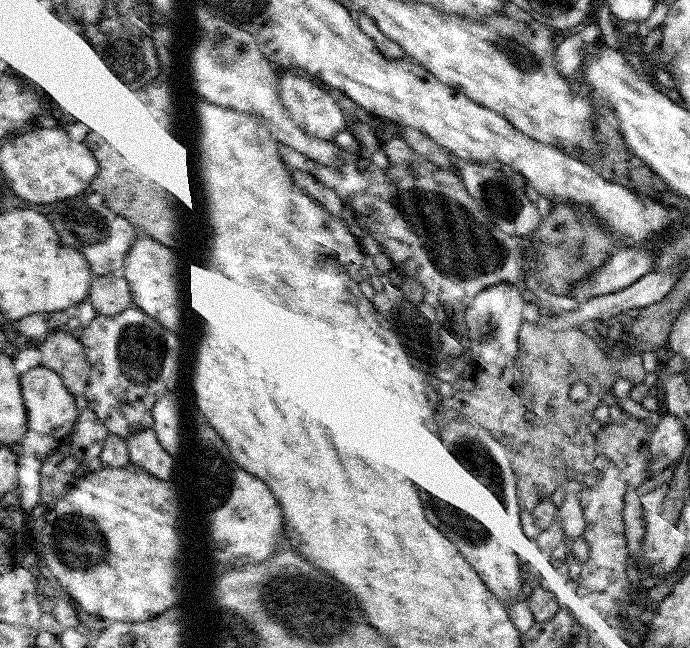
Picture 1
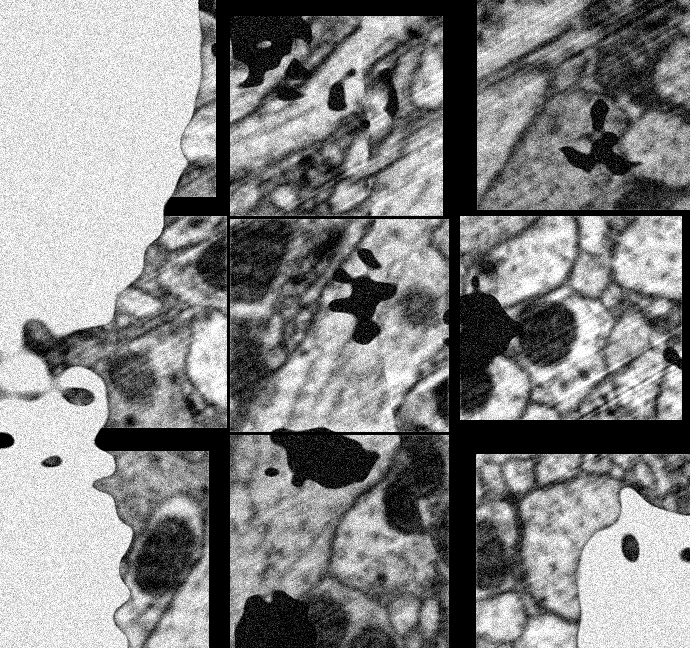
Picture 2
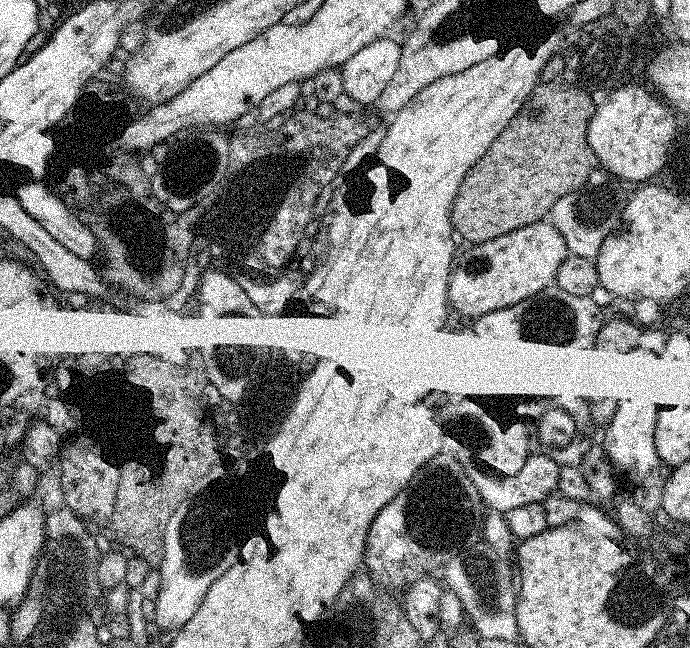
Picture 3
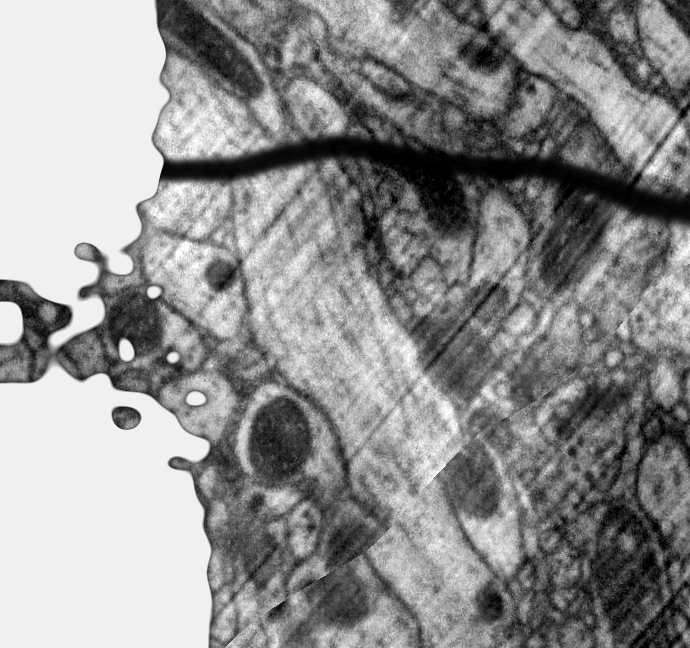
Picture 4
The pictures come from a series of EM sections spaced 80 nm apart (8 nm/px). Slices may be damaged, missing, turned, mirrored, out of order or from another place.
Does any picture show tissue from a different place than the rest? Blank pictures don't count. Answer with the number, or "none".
none

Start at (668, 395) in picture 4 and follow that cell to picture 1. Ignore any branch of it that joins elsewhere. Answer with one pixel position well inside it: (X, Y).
(668, 441)

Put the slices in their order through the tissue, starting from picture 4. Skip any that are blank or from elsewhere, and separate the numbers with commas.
4, 3, 1, 2

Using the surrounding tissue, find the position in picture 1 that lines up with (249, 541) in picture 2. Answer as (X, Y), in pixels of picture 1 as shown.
(386, 522)

